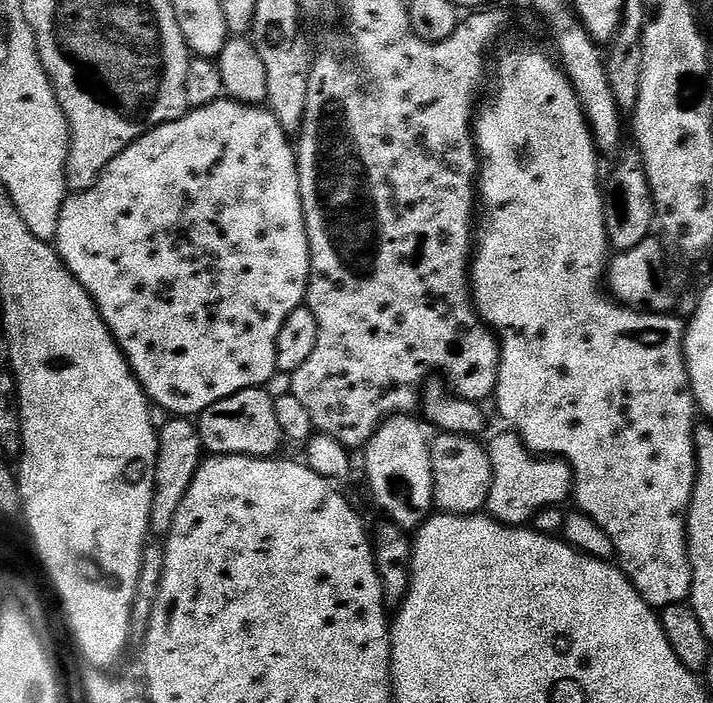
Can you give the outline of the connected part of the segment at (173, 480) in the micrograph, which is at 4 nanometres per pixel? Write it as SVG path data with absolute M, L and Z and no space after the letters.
M172 418L169 421L158 432L160 445L156 455L154 502L150 506L148 523L151 535L156 538L167 537L168 531L174 526L178 506L182 506L182 498L186 498L186 490L190 490L190 482L194 482L194 474L206 456L206 449L200 440L200 429L191 419Z

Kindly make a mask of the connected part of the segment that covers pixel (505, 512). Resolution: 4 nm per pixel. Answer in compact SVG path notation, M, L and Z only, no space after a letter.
M503 431L486 444L492 467L492 485L486 512L499 524L528 526L544 508L567 505L567 500L569 503L574 492L572 468L565 460L531 452L515 432Z

